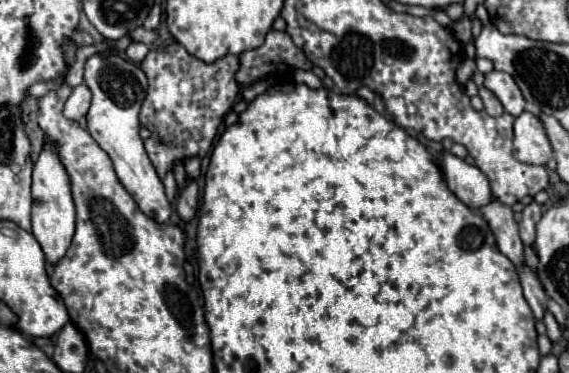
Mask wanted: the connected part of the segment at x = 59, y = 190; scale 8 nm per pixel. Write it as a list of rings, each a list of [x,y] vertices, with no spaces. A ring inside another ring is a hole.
[[[50,146],[42,148],[40,158],[34,164],[32,198],[34,198],[34,202],[32,202],[32,234],[40,242],[46,262],[50,266],[58,266],[58,262],[62,260],[62,256],[68,252],[68,248],[72,244],[76,218],[74,218],[74,202],[72,202],[72,194],[70,194],[68,174]]]

